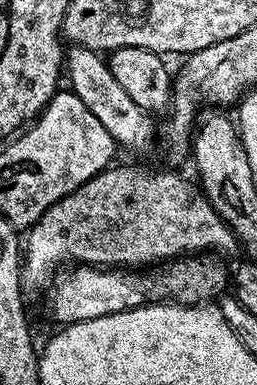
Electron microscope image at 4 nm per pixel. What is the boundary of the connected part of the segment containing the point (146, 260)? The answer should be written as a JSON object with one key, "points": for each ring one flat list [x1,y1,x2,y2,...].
{"points":[[117,166,76,187,28,228,29,236,23,239,23,279,28,286,48,284,70,261,94,267,145,269,181,256,235,247,232,231,196,182,188,183,173,171]]}

